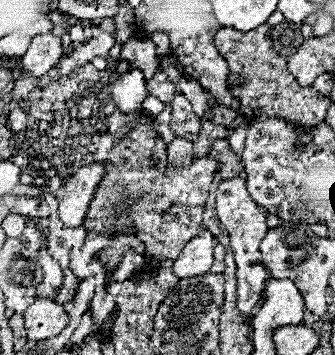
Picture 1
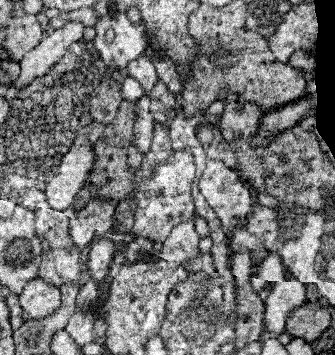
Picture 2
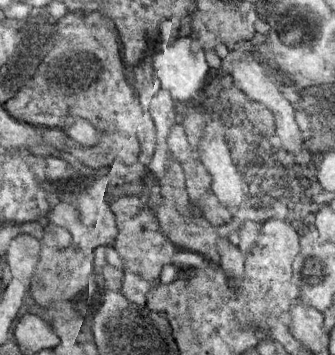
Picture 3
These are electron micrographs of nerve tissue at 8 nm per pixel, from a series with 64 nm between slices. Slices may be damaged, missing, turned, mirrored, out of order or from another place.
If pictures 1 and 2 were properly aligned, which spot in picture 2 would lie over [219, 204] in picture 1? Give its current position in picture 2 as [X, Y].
[202, 183]

